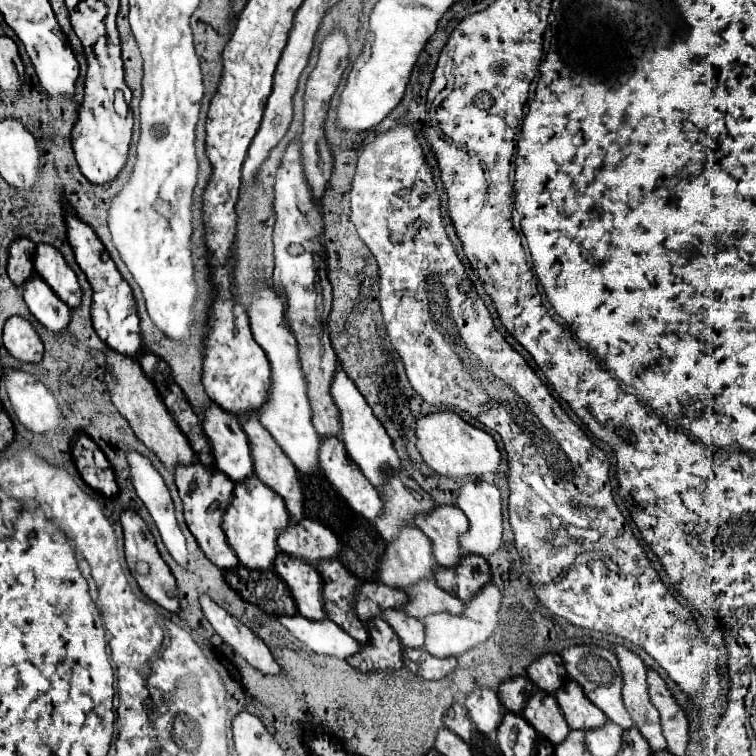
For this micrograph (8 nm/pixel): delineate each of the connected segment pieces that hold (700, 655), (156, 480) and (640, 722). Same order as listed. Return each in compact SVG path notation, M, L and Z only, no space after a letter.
M409 124L379 134L361 150L351 188L351 204L351 220L357 234L379 264L379 302L387 336L409 372L413 390L429 404L455 406L455 410L465 412L489 430L495 430L505 442L511 492L509 522L515 532L515 548L521 554L523 568L537 598L553 614L563 616L575 626L617 634L641 646L667 670L669 678L673 678L685 694L719 696L721 678L711 664L711 652L715 646L701 634L691 612L669 594L667 586L647 560L645 550L635 540L631 526L615 506L605 452L599 450L561 410L559 402L549 394L547 386L531 370L525 358L515 352L499 332L495 332L485 304L479 298L469 300L463 286L465 268L441 222L433 174L425 162L415 130Z
M127 450L127 462L129 462L129 468L131 468L131 476L133 476L133 484L135 484L135 492L137 496L143 500L143 504L147 506L149 514L153 516L157 528L159 528L159 534L169 550L169 554L181 564L185 566L187 564L187 546L185 546L185 536L181 534L179 530L179 524L175 520L175 510L173 510L173 500L169 496L169 490L161 478L161 474L155 470L155 466L151 464L149 458L145 458L143 454L135 452L135 450Z
M615 646L613 652L623 672L623 704L627 712L631 714L639 732L649 742L651 750L653 752L665 750L667 742L663 740L663 734L661 734L659 712L655 710L647 694L647 680L645 680L647 672L645 672L643 660L631 650L627 650L625 646Z

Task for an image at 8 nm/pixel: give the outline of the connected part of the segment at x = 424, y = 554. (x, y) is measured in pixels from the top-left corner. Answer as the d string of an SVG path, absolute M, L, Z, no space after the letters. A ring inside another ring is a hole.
M405 524L397 538L385 548L379 578L387 586L407 590L415 580L433 578L435 566L429 538L417 526Z

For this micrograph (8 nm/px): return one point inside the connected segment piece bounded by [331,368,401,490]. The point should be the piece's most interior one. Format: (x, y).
(365, 439)

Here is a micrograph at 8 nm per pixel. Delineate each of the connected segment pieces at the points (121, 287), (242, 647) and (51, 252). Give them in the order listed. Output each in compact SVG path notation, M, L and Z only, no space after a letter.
M63 200L63 216L65 216L65 226L67 226L67 238L69 238L69 244L75 252L75 260L77 260L79 268L85 272L85 276L93 288L93 304L91 304L93 328L97 330L99 338L109 348L113 348L121 354L127 354L131 358L137 358L143 346L141 346L137 306L135 306L135 298L131 294L129 284L119 274L115 262L111 260L109 252L105 250L103 242L97 238L93 228L77 218L73 206L67 200Z
M207 594L199 596L201 610L205 618L211 622L211 626L217 630L217 634L235 648L253 668L265 672L265 674L279 674L281 668L271 656L265 642L245 624L241 624L235 616L225 612L219 604L215 604Z
M37 244L33 266L35 266L35 272L53 288L53 292L69 308L79 306L81 288L79 288L77 276L67 266L63 254L57 248L53 248L51 244Z

